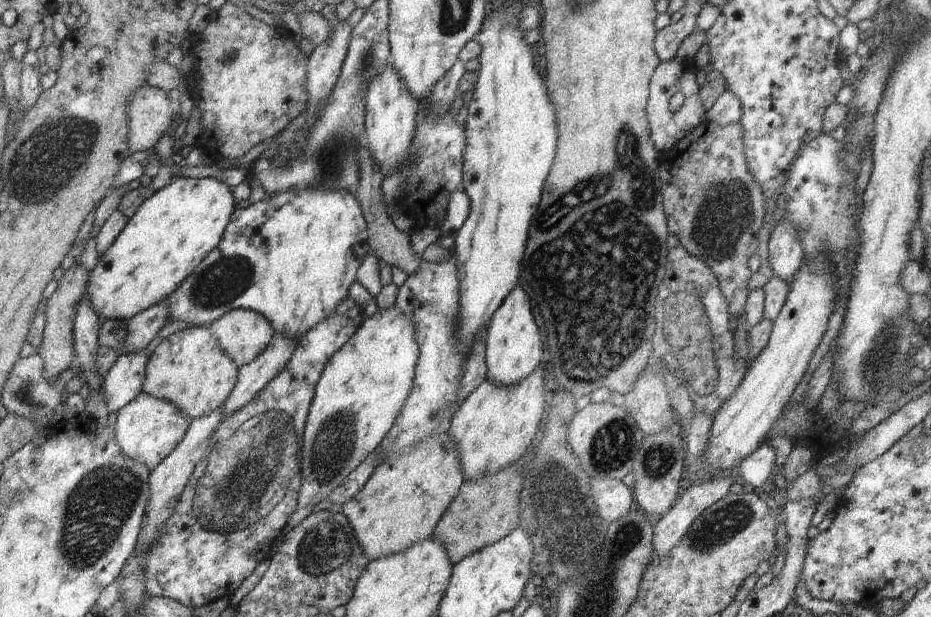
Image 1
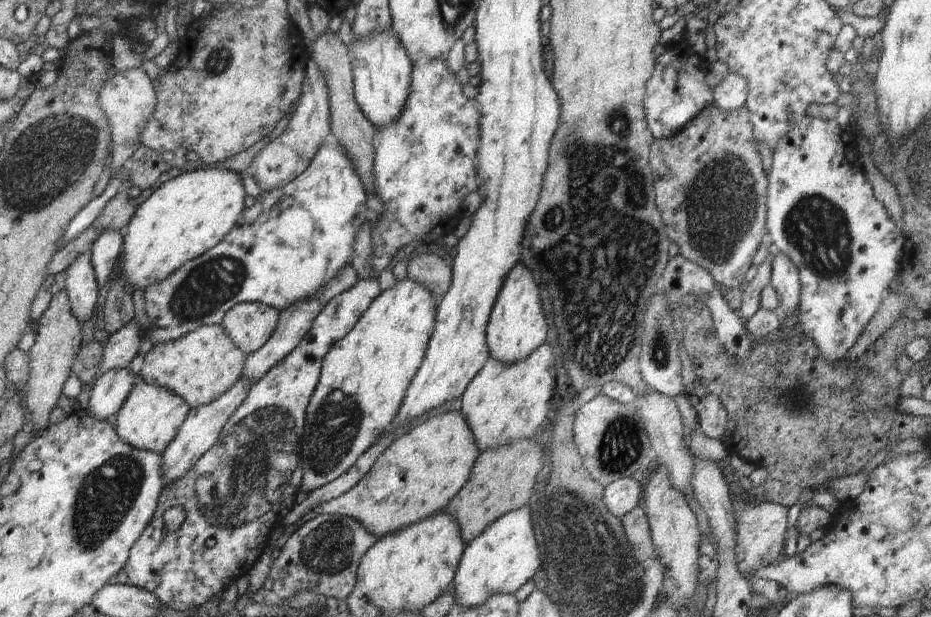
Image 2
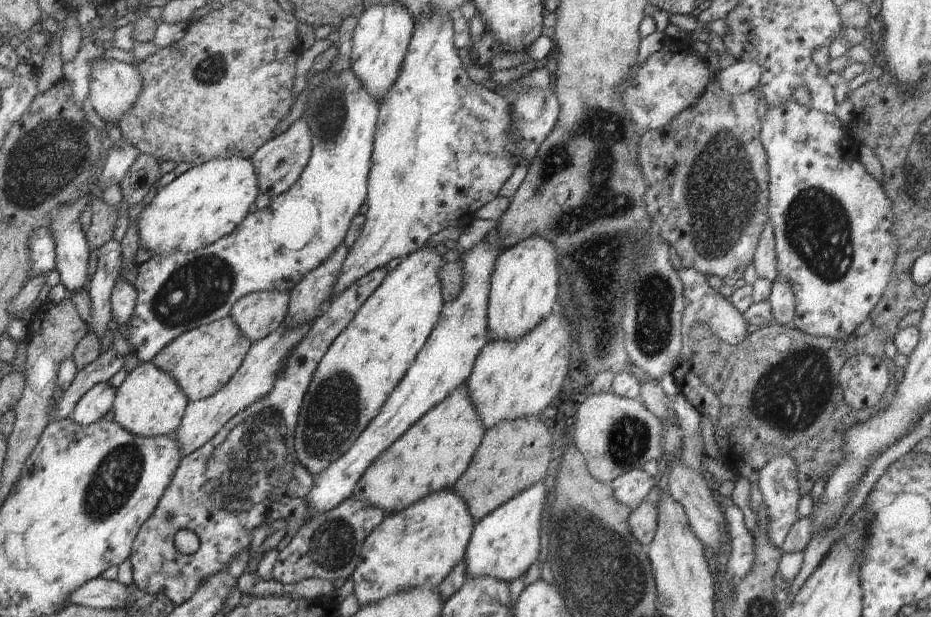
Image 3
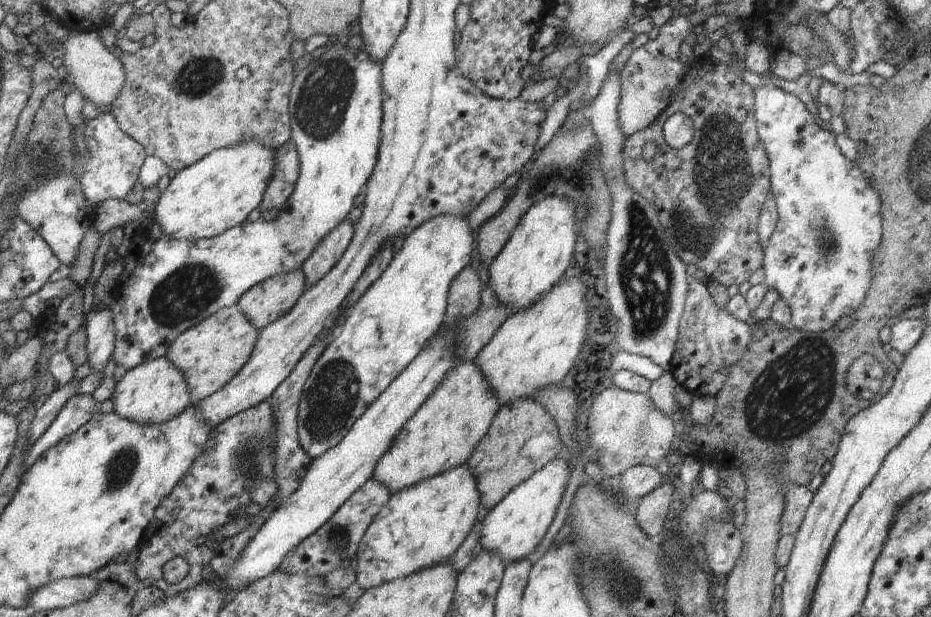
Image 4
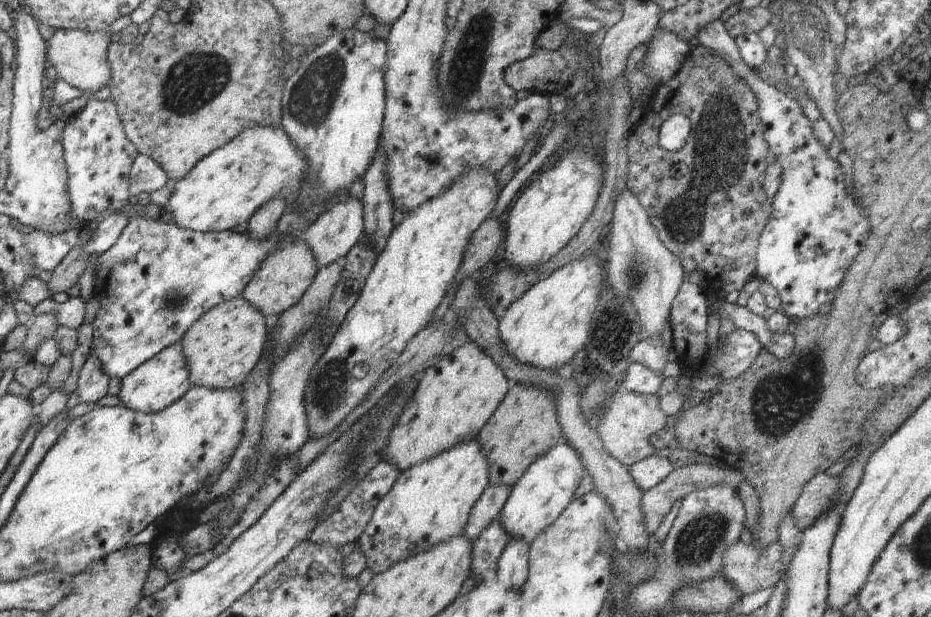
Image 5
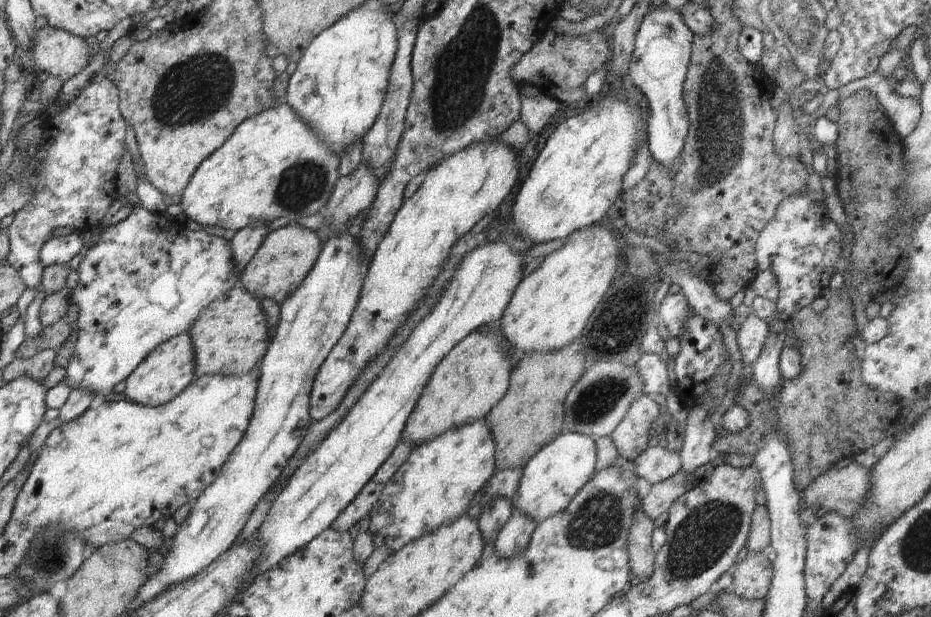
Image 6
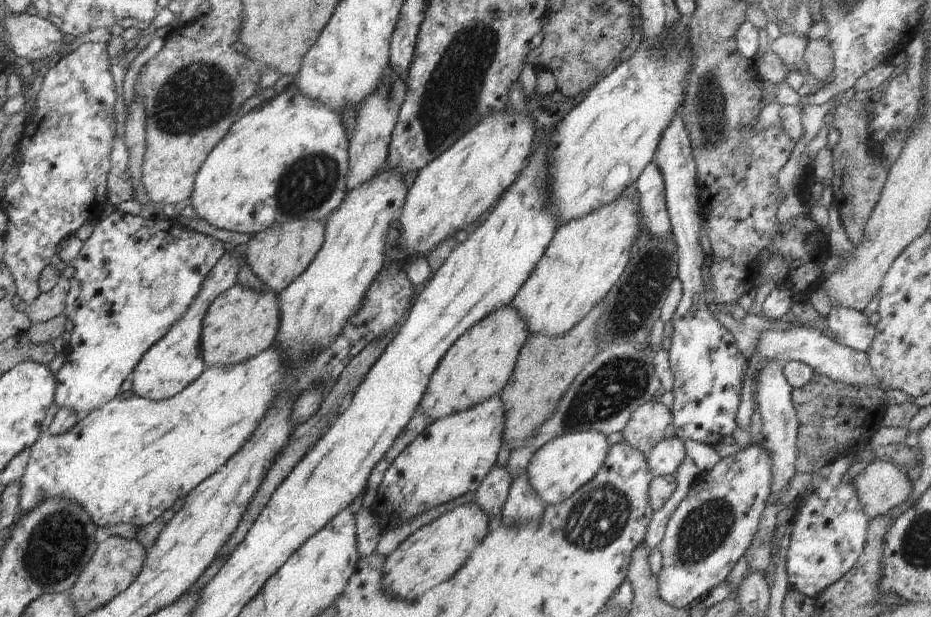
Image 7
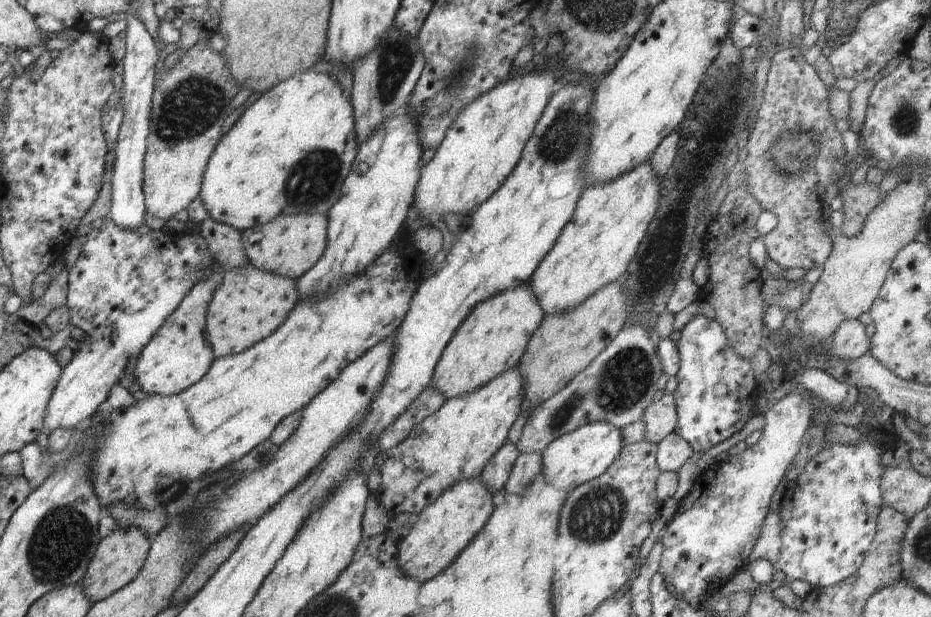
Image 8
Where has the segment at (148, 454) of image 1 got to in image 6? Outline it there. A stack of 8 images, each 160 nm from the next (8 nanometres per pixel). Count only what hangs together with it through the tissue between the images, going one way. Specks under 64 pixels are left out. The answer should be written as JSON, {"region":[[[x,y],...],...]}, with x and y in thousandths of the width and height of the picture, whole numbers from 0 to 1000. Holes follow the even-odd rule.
{"region":[[[203,538],[169,561],[135,614],[133,639],[140,652],[169,660],[191,642],[209,613],[209,571]]]}

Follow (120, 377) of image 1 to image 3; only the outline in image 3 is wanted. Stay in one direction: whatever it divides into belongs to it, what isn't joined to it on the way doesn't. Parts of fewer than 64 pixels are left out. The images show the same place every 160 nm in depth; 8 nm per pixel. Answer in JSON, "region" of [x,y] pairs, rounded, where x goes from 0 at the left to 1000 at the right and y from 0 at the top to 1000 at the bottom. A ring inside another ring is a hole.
{"region":[[[117,619],[103,622],[97,629],[87,648],[84,648],[82,661],[75,671],[77,687],[92,692],[101,687],[120,665],[122,655],[124,630]]]}

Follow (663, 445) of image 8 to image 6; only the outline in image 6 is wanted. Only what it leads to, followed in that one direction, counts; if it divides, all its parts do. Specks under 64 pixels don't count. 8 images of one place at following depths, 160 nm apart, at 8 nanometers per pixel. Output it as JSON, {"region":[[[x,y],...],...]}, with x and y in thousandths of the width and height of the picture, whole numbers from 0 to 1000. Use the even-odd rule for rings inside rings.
{"region":[[[696,724],[679,749],[680,763],[698,781],[698,784],[713,781],[723,773],[730,760],[731,742],[723,724]]]}

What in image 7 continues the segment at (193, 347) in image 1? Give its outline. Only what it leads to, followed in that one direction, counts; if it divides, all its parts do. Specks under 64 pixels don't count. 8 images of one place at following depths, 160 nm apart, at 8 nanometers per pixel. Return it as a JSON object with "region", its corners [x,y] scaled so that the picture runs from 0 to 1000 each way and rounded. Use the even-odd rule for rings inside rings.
{"region":[[[255,457],[231,483],[219,511],[215,543],[220,593],[258,590],[292,562],[301,525],[298,480],[290,467],[278,475]]]}

